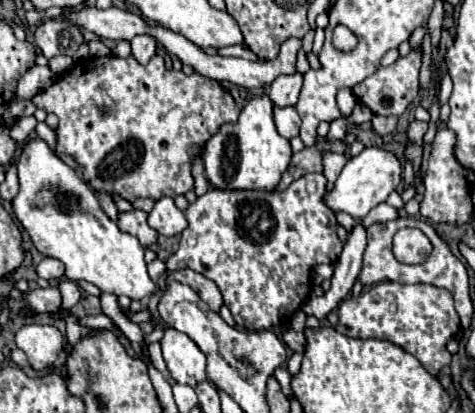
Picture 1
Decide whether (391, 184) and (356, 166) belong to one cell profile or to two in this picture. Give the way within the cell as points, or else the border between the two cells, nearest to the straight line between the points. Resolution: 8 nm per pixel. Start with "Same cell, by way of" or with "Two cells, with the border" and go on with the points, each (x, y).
Same cell, by way of (358, 164)

